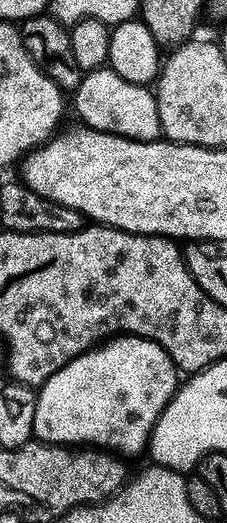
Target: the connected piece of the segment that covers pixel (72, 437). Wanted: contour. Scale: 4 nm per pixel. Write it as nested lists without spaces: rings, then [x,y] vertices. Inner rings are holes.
[[[116,336],[94,349],[90,349],[87,353],[83,353],[77,359],[73,359],[73,363],[69,363],[61,371],[57,371],[57,375],[53,375],[53,379],[49,379],[41,386],[38,390],[39,402],[37,403],[37,419],[35,420],[35,437],[45,445],[94,447],[104,451],[114,451],[124,459],[132,459],[131,457],[137,456],[138,453],[146,454],[151,443],[151,436],[155,430],[155,424],[161,419],[168,403],[172,401],[181,388],[179,377],[181,378],[181,373],[180,370],[175,368],[173,359],[157,343],[146,341],[140,337]]]

